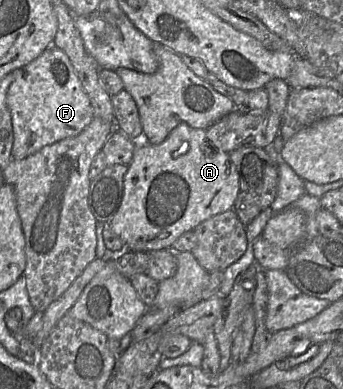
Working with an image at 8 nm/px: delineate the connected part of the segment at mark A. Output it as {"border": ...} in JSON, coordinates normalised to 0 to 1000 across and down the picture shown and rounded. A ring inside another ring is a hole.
{"border":[[[525,316],[466,370],[446,373],[426,365],[420,357],[411,357],[408,362],[397,365],[385,411],[373,424],[370,442],[362,452],[362,488],[350,530],[327,566],[315,573],[315,578],[324,584],[327,594],[359,620],[367,640],[399,645],[499,640],[501,627],[534,599],[554,591],[566,591],[566,586],[577,576],[615,560],[618,555],[679,537],[694,494],[694,445],[685,424],[668,406],[668,396],[647,386],[636,386],[606,365],[598,332],[563,329],[545,316]]]}

